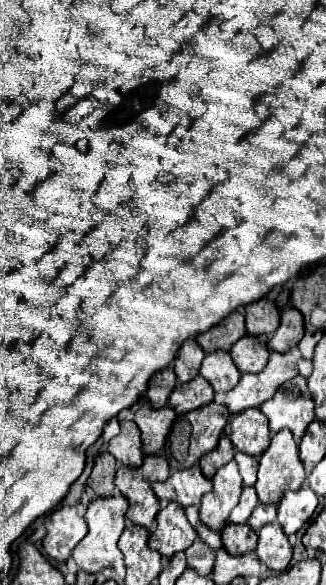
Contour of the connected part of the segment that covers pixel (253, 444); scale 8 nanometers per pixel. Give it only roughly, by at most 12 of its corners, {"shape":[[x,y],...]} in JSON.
{"shape":[[258,408],[234,416],[226,436],[236,450],[260,456],[270,444]]}

